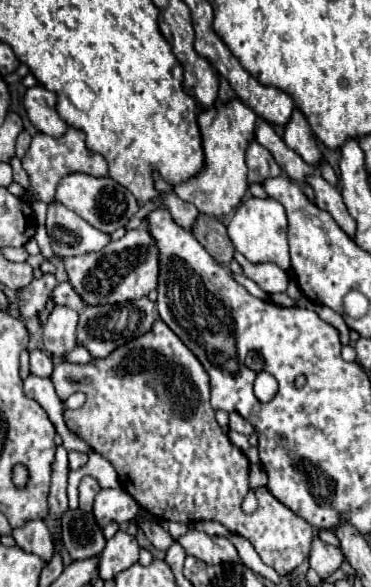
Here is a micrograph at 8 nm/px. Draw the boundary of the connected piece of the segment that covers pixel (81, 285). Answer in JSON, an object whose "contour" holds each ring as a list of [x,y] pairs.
{"contour":[[[147,228],[129,230],[121,240],[109,242],[99,254],[81,254],[63,258],[73,290],[81,296],[85,306],[119,304],[139,300],[157,288],[159,278],[159,248]]]}

